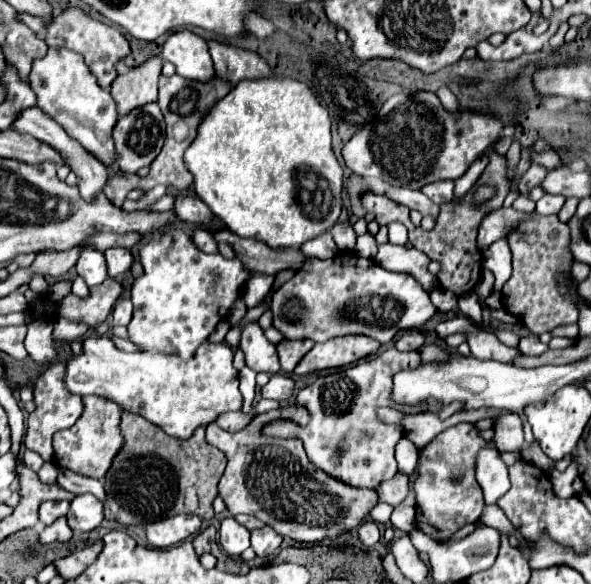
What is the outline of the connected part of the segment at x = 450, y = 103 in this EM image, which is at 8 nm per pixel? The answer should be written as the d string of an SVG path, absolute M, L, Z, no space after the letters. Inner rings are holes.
M442 87L442 89L438 91L438 99L440 99L440 103L444 105L444 109L448 109L448 113L456 113L456 111L458 111L458 101L456 101L454 93L450 93L448 87Z

